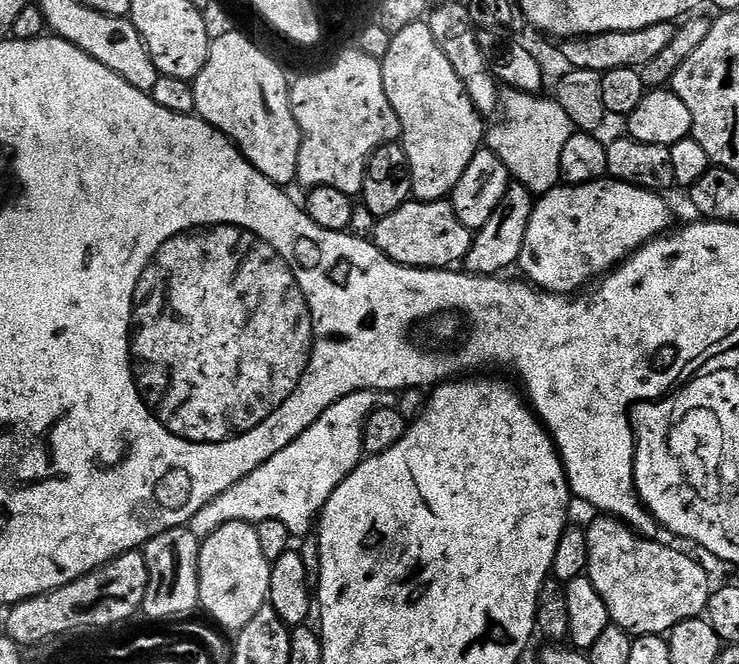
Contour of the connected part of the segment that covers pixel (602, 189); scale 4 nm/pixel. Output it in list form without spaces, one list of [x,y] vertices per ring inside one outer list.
[[[611,178],[595,180],[592,184],[552,188],[535,201],[530,226],[526,226],[526,242],[522,246],[518,268],[529,276],[525,277],[537,289],[553,292],[556,296],[579,293],[601,274],[611,272],[644,244],[665,235],[673,227],[672,212],[664,199],[661,193]]]

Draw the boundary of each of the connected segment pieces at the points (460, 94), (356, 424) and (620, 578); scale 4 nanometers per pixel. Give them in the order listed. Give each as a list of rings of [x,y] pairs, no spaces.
[[[415,21],[391,39],[389,53],[382,61],[382,78],[386,98],[390,98],[394,114],[398,114],[400,140],[410,162],[412,195],[418,200],[443,200],[451,197],[458,178],[470,166],[470,158],[481,151],[486,124],[470,102],[458,74],[454,74],[454,66],[438,50],[427,22]]]
[[[355,392],[325,410],[318,422],[310,426],[286,450],[278,450],[270,462],[262,462],[242,482],[234,482],[230,490],[218,494],[214,502],[206,502],[198,514],[194,514],[191,530],[202,542],[214,530],[230,522],[257,525],[267,520],[282,522],[293,538],[304,538],[313,531],[318,517],[324,511],[324,503],[334,490],[360,464],[365,455],[362,446],[364,419],[379,408],[394,408],[398,404],[394,392]]]
[[[600,514],[595,518],[597,520],[594,521],[592,525],[587,525],[586,528],[588,534],[588,571],[586,575],[590,582],[594,582],[594,590],[598,590],[598,594],[602,594],[602,598],[606,602],[609,621],[611,621],[613,625],[627,632],[632,638],[638,636],[664,636],[671,632],[674,626],[705,615],[708,607],[708,597],[710,595],[710,587],[708,588],[710,574],[706,570],[702,570],[702,566],[698,566],[698,562],[694,562],[694,558],[686,558],[686,554],[682,554],[678,550],[670,550],[670,546],[662,546],[656,540],[647,540],[646,537],[641,536],[640,533],[633,532],[623,520],[617,520],[614,516]]]

